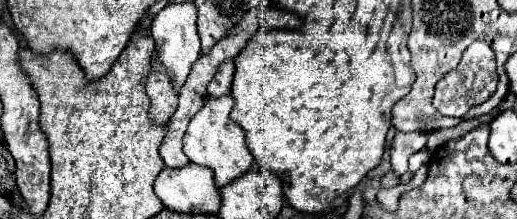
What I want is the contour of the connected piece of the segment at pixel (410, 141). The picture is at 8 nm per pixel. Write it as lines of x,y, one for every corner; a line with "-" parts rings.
398,132
390,146
392,156
392,172
404,174
408,170
408,156
426,148
426,134
424,132

